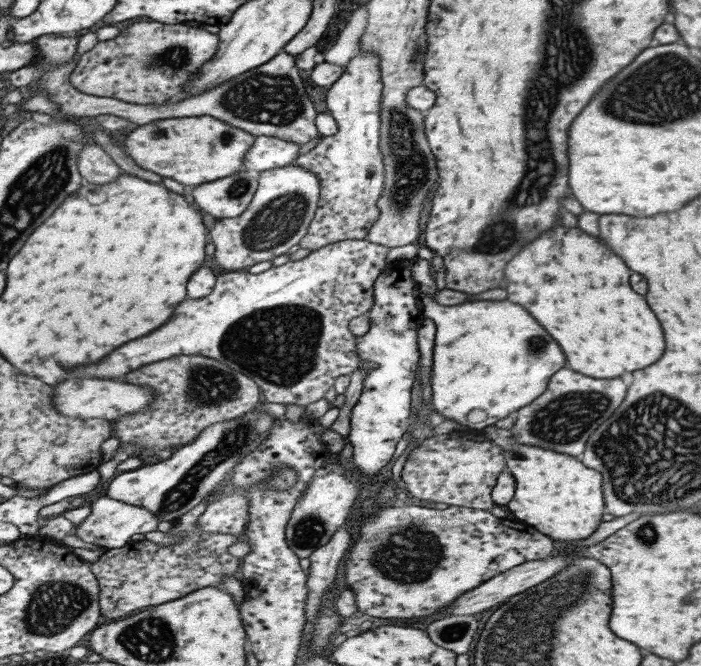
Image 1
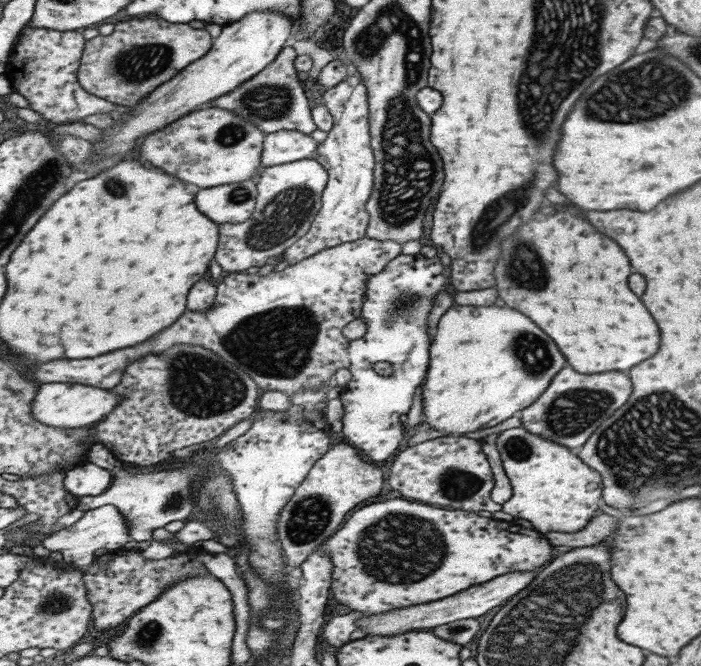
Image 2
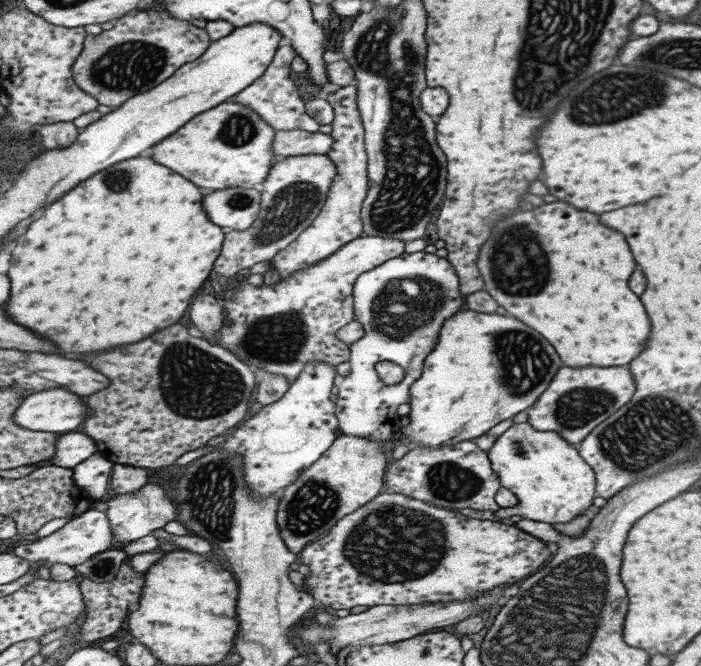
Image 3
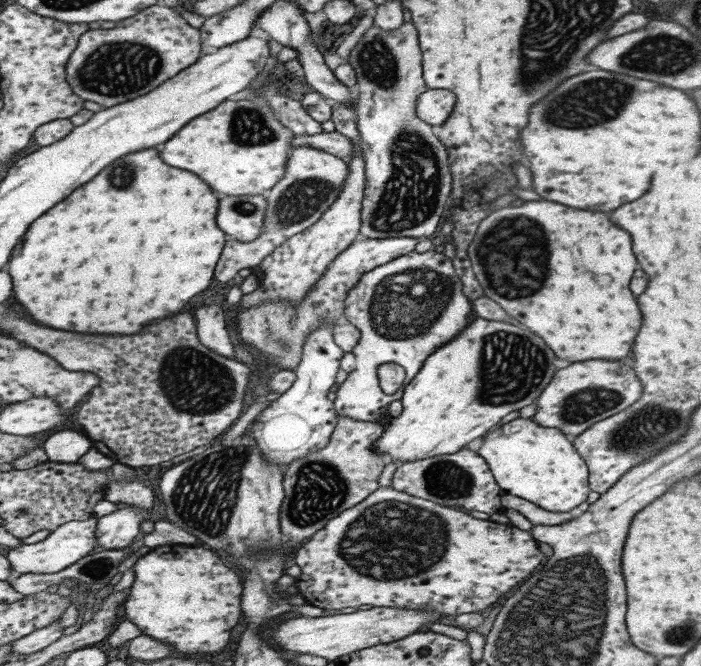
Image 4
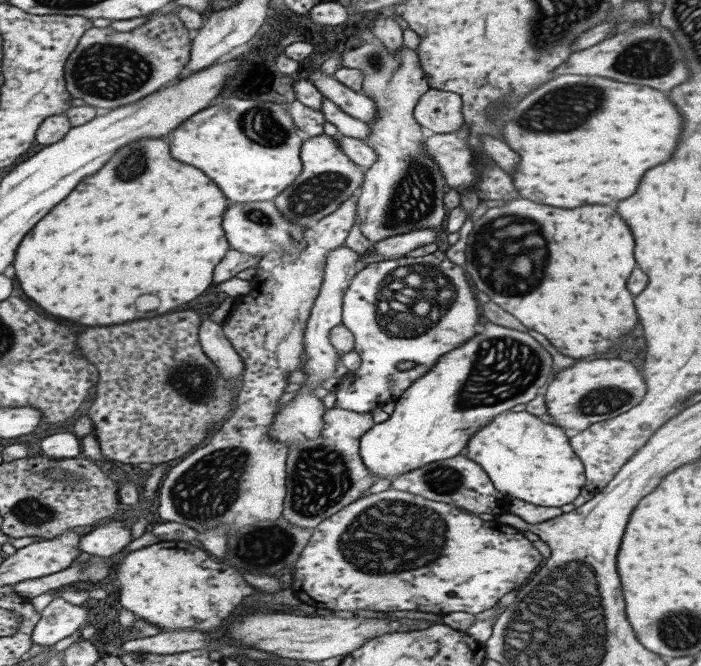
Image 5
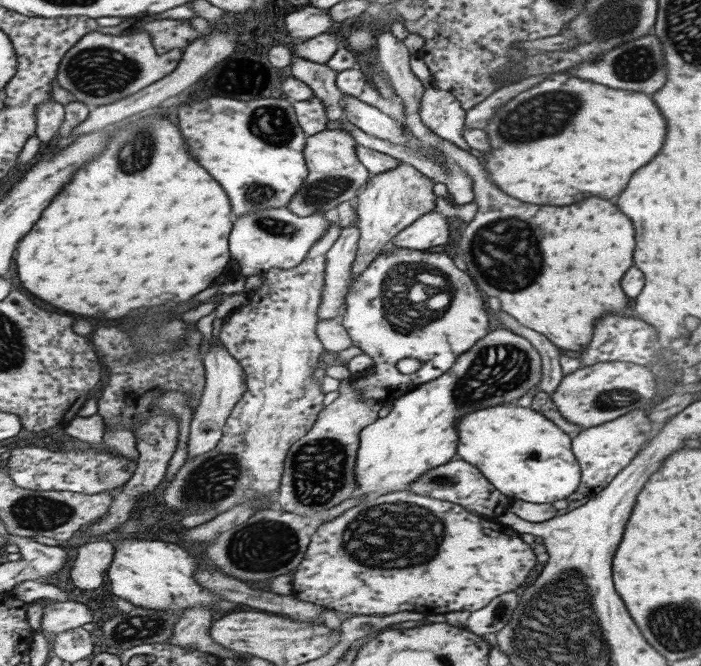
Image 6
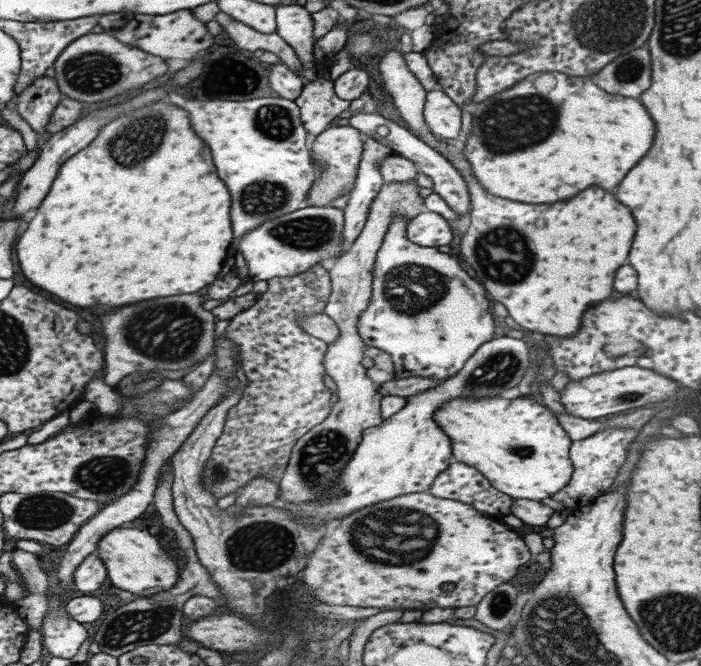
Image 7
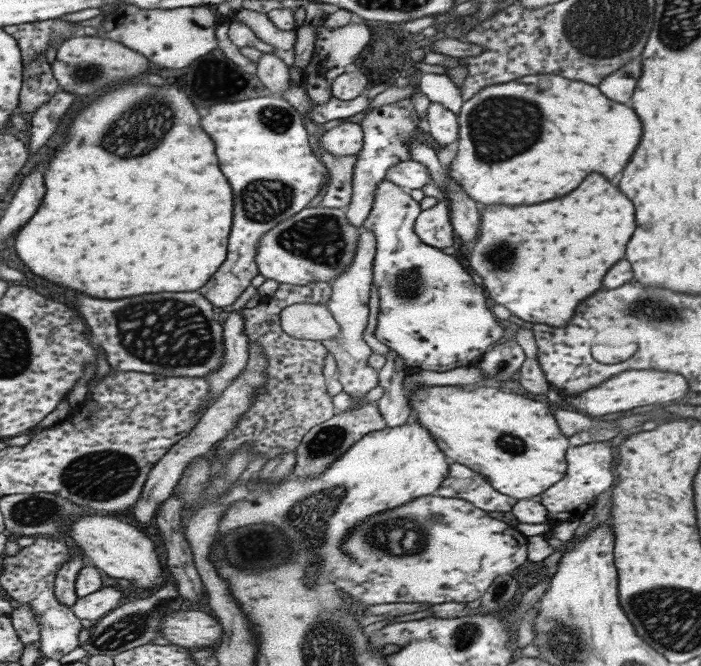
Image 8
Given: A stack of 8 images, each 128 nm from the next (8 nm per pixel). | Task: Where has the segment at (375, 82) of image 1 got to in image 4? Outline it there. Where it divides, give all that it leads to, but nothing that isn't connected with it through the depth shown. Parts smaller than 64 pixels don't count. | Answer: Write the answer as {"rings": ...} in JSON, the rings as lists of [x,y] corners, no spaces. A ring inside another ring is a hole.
{"rings":[[[333,102],[332,123],[335,131],[342,134],[349,142],[354,144],[354,153],[346,160],[349,174],[344,181],[342,191],[334,200],[334,203],[324,211],[322,217],[303,232],[292,236],[285,244],[278,246],[274,252],[270,252],[262,262],[253,269],[256,276],[262,279],[251,296],[244,295],[238,303],[237,312],[244,311],[252,305],[260,305],[264,301],[278,301],[286,299],[290,305],[298,305],[306,291],[314,286],[314,283],[326,273],[328,265],[348,246],[352,245],[360,235],[361,228],[361,204],[364,200],[364,188],[366,188],[365,161],[362,154],[362,144],[359,128],[354,122],[355,107],[345,102]]]}

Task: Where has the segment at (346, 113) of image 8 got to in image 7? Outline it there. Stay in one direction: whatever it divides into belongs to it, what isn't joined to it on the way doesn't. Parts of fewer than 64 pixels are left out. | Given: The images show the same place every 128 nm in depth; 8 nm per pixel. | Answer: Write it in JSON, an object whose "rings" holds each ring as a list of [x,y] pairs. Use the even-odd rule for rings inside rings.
{"rings":[[[321,76],[306,84],[300,96],[295,98],[302,127],[307,133],[324,133],[324,130],[331,127],[331,122],[350,107],[350,101],[338,97],[333,82]]]}

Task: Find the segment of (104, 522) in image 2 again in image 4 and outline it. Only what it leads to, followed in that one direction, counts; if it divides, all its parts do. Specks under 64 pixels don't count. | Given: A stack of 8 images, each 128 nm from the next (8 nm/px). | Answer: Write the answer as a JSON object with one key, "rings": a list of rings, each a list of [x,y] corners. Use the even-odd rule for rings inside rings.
{"rings":[[[92,516],[83,521],[65,522],[42,541],[33,544],[21,544],[16,548],[11,548],[6,552],[6,557],[12,565],[12,574],[10,574],[10,584],[16,580],[16,577],[30,572],[34,574],[54,574],[72,566],[76,561],[88,556],[96,548],[96,526],[98,518]]]}

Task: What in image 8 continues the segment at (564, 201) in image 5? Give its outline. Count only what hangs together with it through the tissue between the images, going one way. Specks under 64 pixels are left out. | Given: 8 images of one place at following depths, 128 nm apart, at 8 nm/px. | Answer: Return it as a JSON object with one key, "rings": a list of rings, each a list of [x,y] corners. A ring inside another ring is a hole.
{"rings":[[[555,74],[528,75],[512,82],[486,86],[464,101],[457,118],[458,152],[449,176],[460,183],[480,209],[486,205],[518,206],[554,200],[578,188],[582,180],[594,172],[612,180],[630,162],[642,138],[642,122],[632,108],[612,102],[587,82]]]}

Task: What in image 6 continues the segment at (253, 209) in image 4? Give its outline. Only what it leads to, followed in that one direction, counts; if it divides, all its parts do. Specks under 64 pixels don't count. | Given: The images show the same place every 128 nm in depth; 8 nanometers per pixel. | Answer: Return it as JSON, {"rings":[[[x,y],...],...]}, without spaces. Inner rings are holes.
{"rings":[[[278,207],[252,211],[236,218],[230,232],[230,252],[240,265],[240,274],[245,277],[253,274],[260,276],[274,267],[290,269],[299,265],[306,258],[310,247],[325,236],[325,230],[332,225],[326,220],[325,213],[296,216],[287,207]]]}

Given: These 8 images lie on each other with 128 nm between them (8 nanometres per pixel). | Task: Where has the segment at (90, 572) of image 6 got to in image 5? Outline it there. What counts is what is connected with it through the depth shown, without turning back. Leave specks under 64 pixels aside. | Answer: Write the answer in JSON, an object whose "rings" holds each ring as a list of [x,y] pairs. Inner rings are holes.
{"rings":[[[113,519],[104,521],[103,524],[84,535],[78,544],[78,549],[92,556],[106,558],[120,552],[132,540],[128,526],[118,519]]]}

